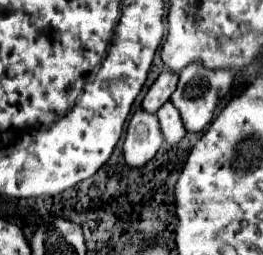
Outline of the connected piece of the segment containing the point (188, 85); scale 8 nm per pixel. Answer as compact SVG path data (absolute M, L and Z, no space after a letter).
M196 63L188 65L178 75L178 87L172 93L170 101L180 111L180 117L184 121L184 127L188 133L202 131L212 121L220 99L226 97L230 87L232 87L232 73L228 73L228 71L206 71L204 67L198 67Z

